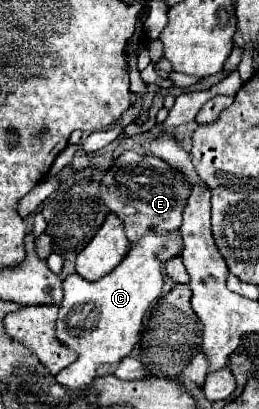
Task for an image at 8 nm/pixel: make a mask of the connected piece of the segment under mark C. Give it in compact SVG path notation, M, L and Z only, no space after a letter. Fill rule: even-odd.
M149 229L129 247L123 261L99 281L81 279L79 273L69 273L63 279L63 301L59 305L55 335L59 343L75 351L79 357L55 377L59 385L69 389L85 389L95 377L113 373L117 361L131 353L139 341L145 311L161 295L163 261L159 259L159 253L167 249L167 241L183 241L181 231L159 233Z

